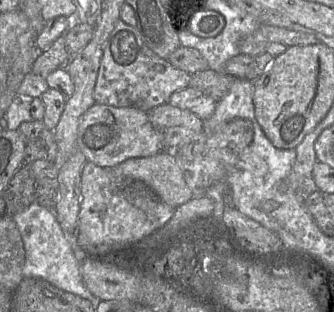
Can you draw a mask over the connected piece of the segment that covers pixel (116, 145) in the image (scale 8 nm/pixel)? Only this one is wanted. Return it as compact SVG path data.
M95 103L81 117L77 148L87 161L102 168L113 168L130 158L149 157L164 150L161 135L149 121L147 112L134 107L114 107Z

